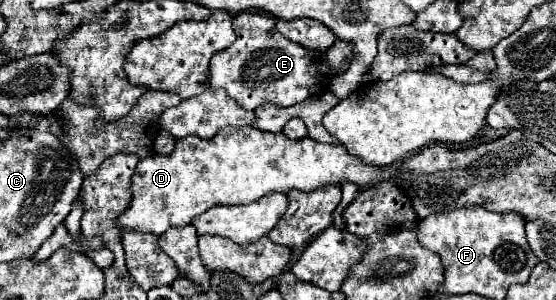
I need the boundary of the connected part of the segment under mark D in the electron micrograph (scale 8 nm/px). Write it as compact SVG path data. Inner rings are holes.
M226 127L220 129L212 139L200 137L186 137L176 141L176 147L170 155L162 157L148 157L142 159L136 167L132 177L132 201L130 209L118 219L122 231L142 231L142 233L156 233L162 235L170 227L186 227L192 223L194 217L202 215L204 211L218 207L218 205L248 205L268 193L288 193L292 189L298 191L314 191L328 185L342 185L354 183L358 189L366 189L382 181L384 167L368 165L358 157L350 155L342 145L320 143L310 137L302 137L298 141L280 133L262 133L254 127Z

